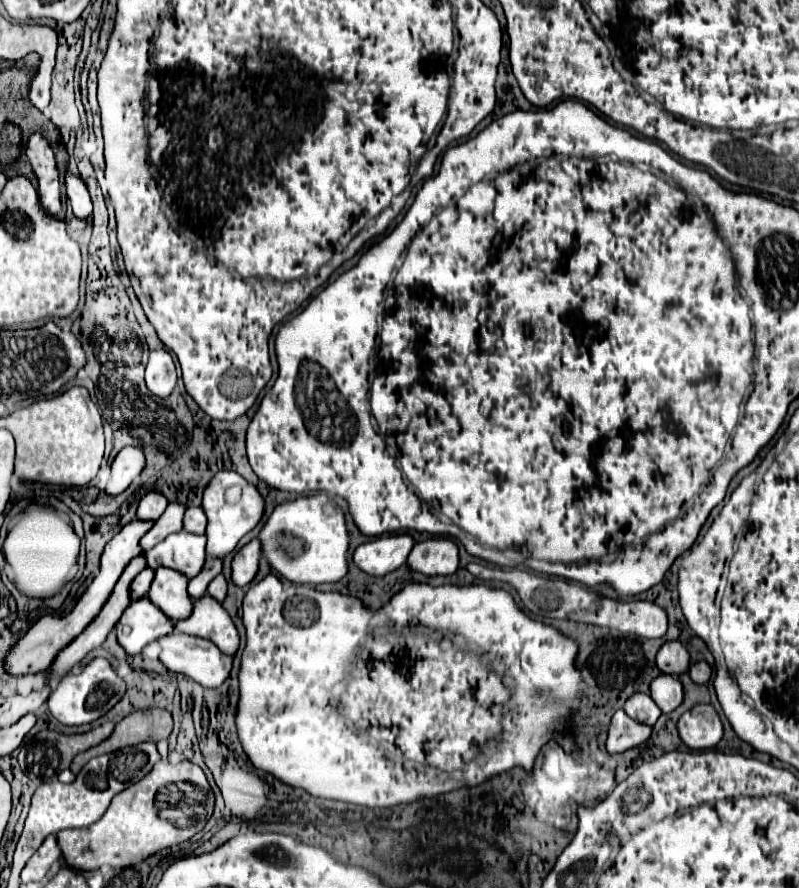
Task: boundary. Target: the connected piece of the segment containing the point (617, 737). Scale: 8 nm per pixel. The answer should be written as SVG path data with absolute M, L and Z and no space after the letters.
M617 711L609 723L609 737L607 737L607 751L609 753L623 753L635 745L641 745L651 735L651 727L643 725L625 711Z

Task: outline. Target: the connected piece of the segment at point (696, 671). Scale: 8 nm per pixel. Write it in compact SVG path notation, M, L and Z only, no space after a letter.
M697 661L697 663L689 665L687 673L689 673L691 681L695 681L695 683L707 683L709 677L711 677L711 667L709 667L707 661Z

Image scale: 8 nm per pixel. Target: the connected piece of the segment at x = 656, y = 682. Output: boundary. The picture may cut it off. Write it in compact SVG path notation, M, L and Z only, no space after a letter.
M659 675L651 681L651 697L663 713L671 713L683 701L683 685L673 675Z

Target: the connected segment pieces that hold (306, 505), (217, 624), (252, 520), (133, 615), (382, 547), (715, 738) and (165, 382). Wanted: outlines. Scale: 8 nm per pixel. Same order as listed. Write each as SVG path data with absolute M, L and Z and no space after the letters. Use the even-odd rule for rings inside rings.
M316 493L313 497L299 497L295 501L287 501L275 507L271 517L267 519L265 527L259 533L263 553L281 553L281 559L269 559L271 569L283 575L291 583L301 585L321 585L321 583L335 583L347 575L347 545L349 533L345 527L343 511L331 503L324 493ZM279 533L291 533L305 541L305 551L297 557L283 555L277 543Z
M201 597L193 613L175 623L175 631L181 631L185 635L199 635L219 647L221 653L233 657L239 649L239 633L227 615L227 611L213 599L213 597Z
M219 471L203 493L203 511L207 515L207 555L223 559L227 553L231 553L239 539L259 523L263 509L265 501L251 483L247 483L235 471Z
M149 599L133 601L125 611L119 623L115 625L117 643L125 649L127 655L137 655L151 641L169 635L173 631L171 619L167 619Z
M409 535L379 537L359 545L353 553L353 563L371 577L385 577L407 561L411 549L413 539Z
M695 705L677 723L683 743L695 751L715 747L723 737L723 725L711 705Z
M165 349L151 351L149 363L145 369L145 383L147 387L157 395L157 397L169 397L175 383L177 383L177 373L175 373L175 363Z

